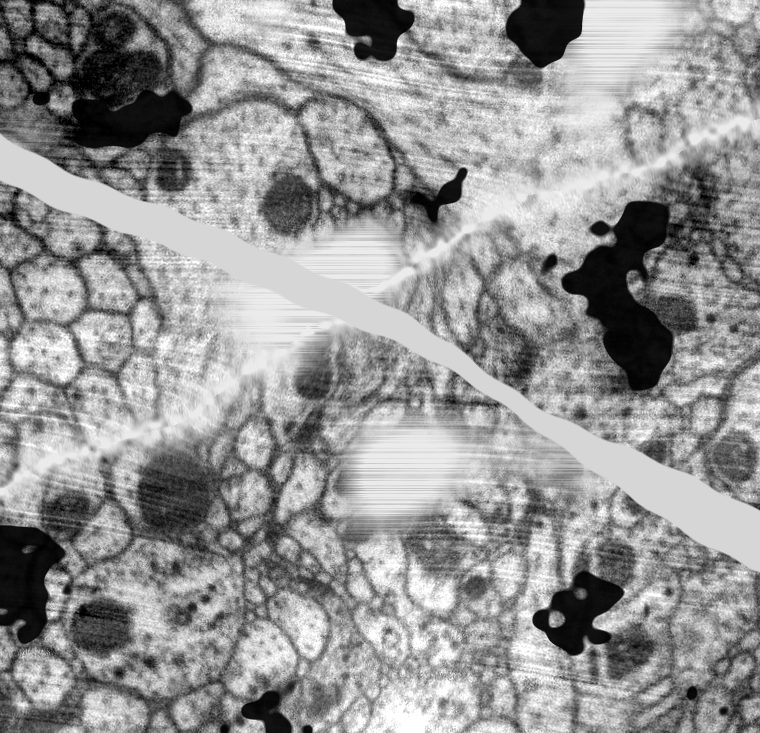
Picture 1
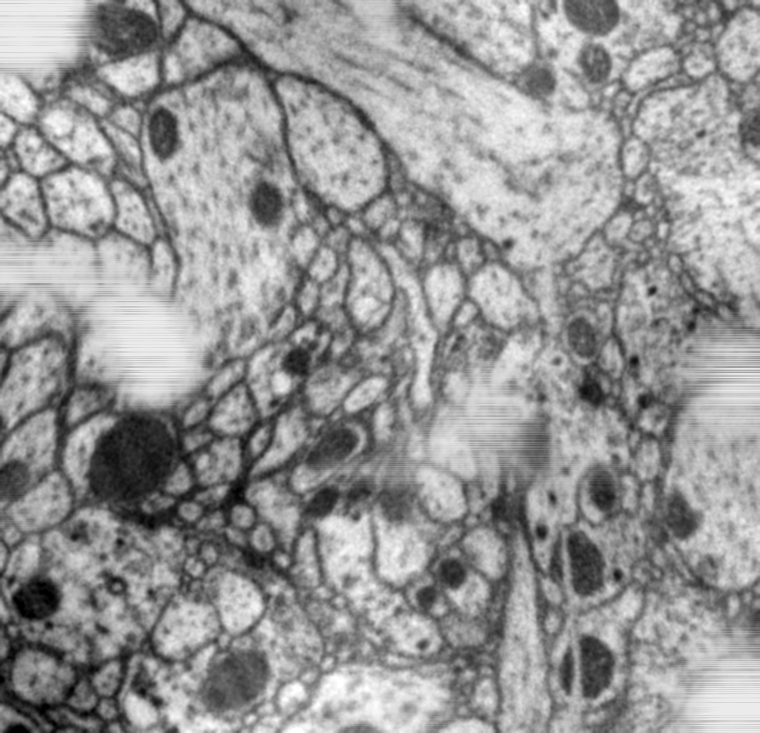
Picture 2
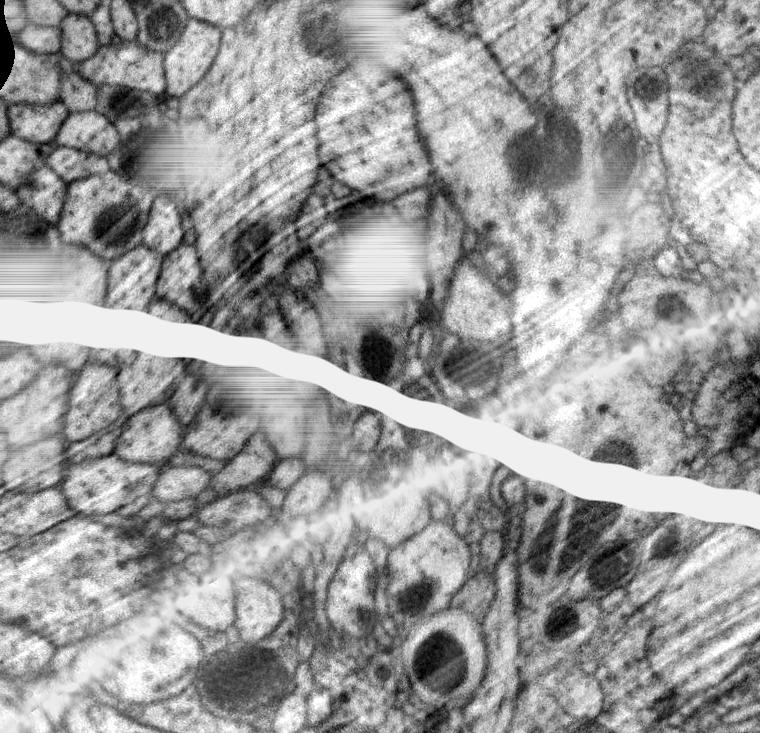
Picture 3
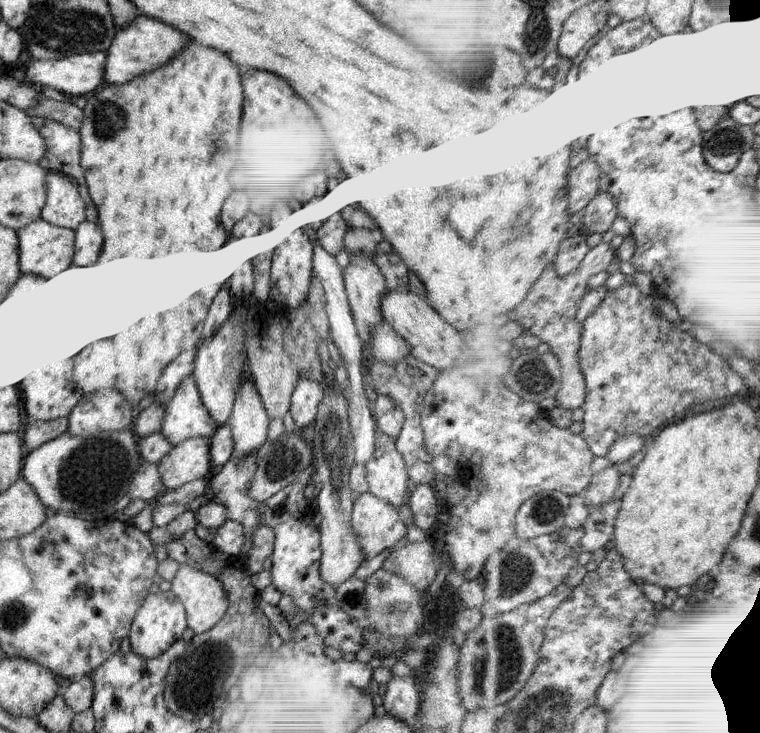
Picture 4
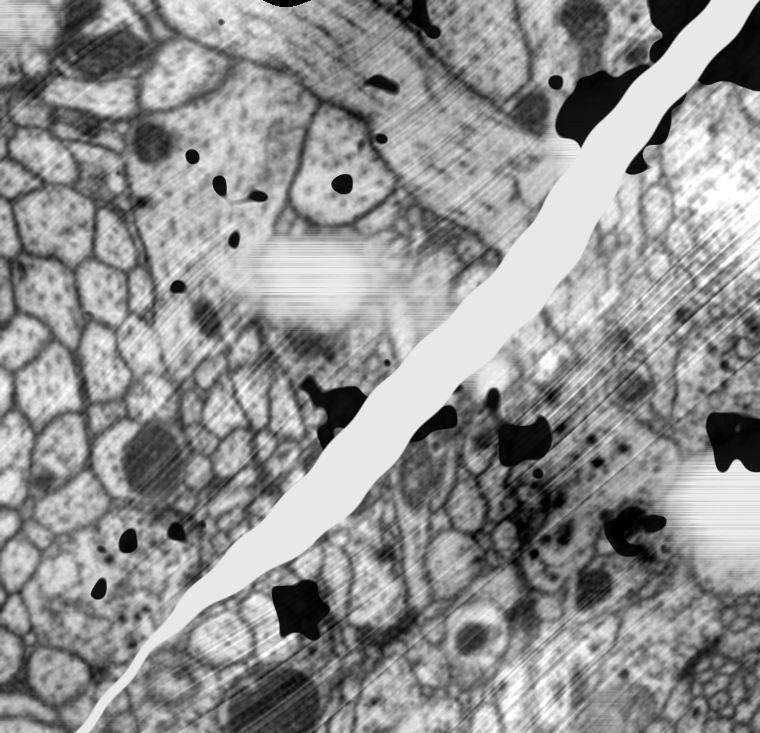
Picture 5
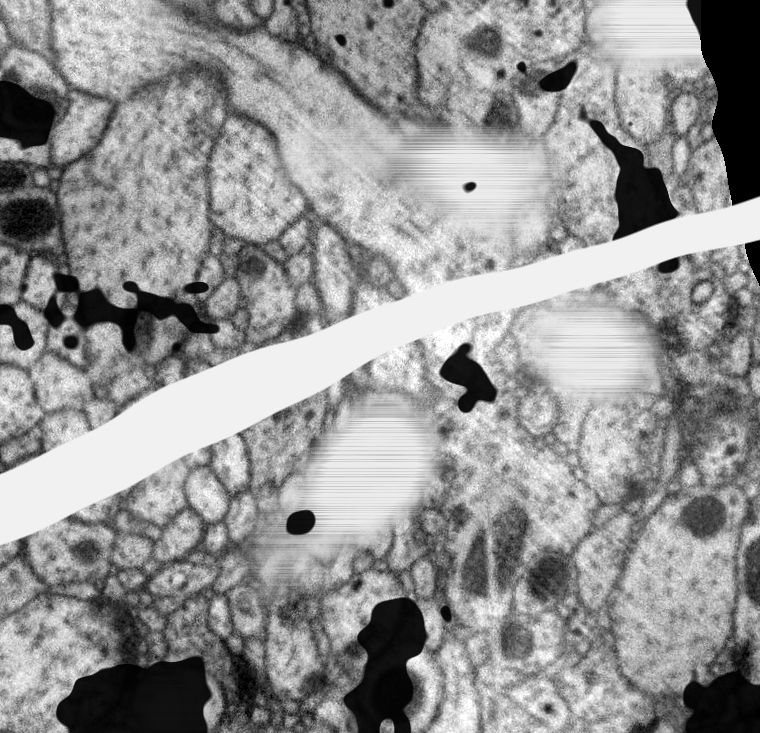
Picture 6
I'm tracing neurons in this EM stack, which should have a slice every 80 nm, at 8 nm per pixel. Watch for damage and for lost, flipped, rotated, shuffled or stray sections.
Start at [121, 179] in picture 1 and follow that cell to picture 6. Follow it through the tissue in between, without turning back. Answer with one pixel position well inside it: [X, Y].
[27, 219]

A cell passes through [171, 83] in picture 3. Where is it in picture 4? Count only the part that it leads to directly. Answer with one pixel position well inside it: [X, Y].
[145, 44]

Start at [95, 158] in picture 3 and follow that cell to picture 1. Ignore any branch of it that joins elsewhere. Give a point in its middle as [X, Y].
[8, 245]

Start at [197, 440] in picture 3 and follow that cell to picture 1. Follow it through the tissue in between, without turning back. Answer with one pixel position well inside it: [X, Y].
[253, 444]

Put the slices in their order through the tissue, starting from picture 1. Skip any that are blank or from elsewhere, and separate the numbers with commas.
1, 2, 4, 5, 6, 3

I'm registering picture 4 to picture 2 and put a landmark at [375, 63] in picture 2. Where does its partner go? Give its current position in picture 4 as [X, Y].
[329, 59]

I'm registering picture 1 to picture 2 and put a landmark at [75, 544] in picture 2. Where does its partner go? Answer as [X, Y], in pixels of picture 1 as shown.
[136, 570]

